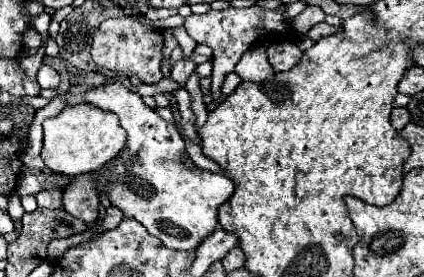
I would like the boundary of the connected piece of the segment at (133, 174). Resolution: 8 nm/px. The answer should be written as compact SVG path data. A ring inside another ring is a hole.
M119 79L89 89L83 103L113 111L127 133L127 155L97 177L99 193L107 191L115 207L127 217L137 219L151 235L161 239L167 249L195 251L219 225L217 211L233 195L233 181L219 173L185 169L179 161L185 153L185 143L175 123L161 119L141 101L141 95L127 89Z

